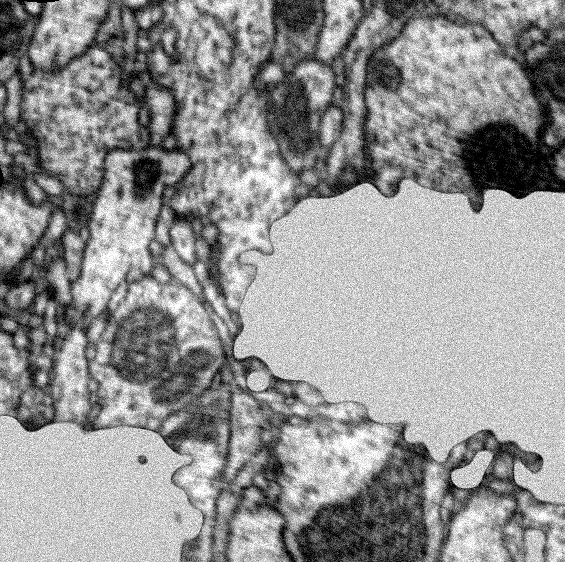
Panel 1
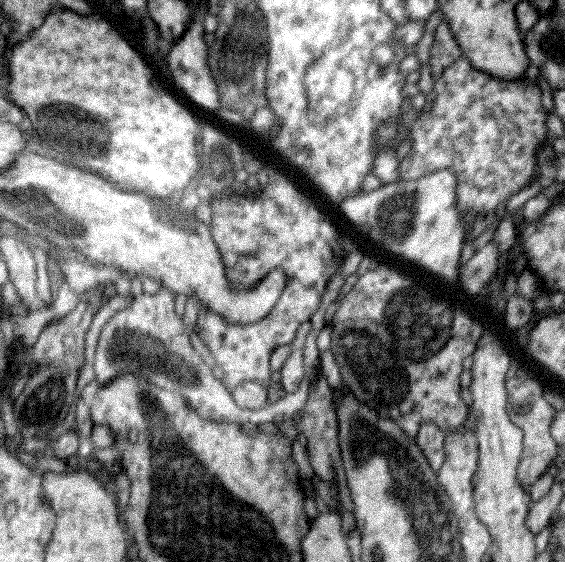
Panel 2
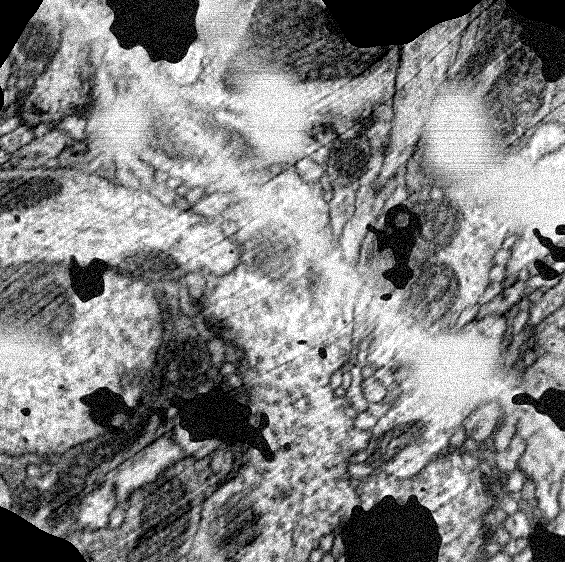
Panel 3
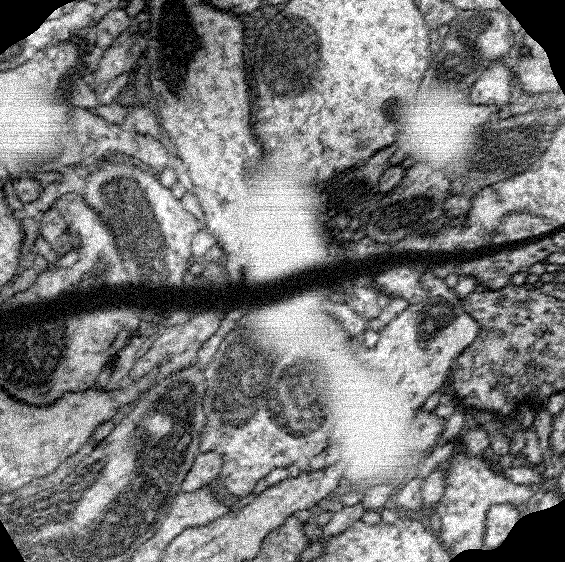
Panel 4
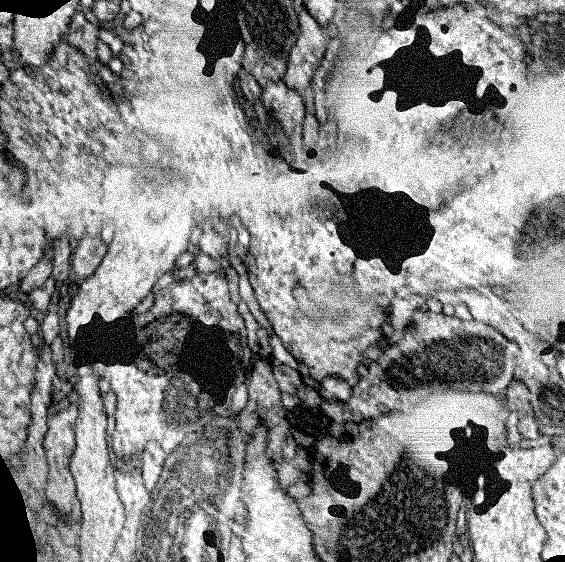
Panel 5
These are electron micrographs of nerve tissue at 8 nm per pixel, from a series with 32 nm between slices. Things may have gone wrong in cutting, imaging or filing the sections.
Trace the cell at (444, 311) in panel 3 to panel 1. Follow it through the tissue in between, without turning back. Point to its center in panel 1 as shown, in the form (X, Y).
(165, 351)

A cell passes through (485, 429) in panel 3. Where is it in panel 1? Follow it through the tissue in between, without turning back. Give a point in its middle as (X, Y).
(74, 247)

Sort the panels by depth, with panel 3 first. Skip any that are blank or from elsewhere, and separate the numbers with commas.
3, 5, 4, 2, 1

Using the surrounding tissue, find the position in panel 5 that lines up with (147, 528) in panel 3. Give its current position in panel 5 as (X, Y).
(273, 2)

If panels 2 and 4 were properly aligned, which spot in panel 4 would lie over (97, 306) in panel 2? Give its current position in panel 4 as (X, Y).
(136, 151)

